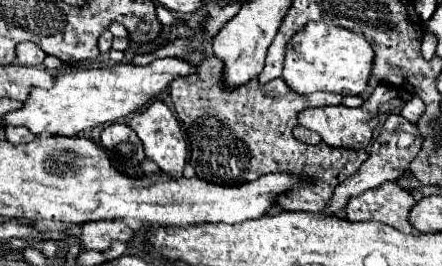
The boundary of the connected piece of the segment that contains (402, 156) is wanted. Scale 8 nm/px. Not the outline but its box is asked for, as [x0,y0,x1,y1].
[323,113,423,215]

